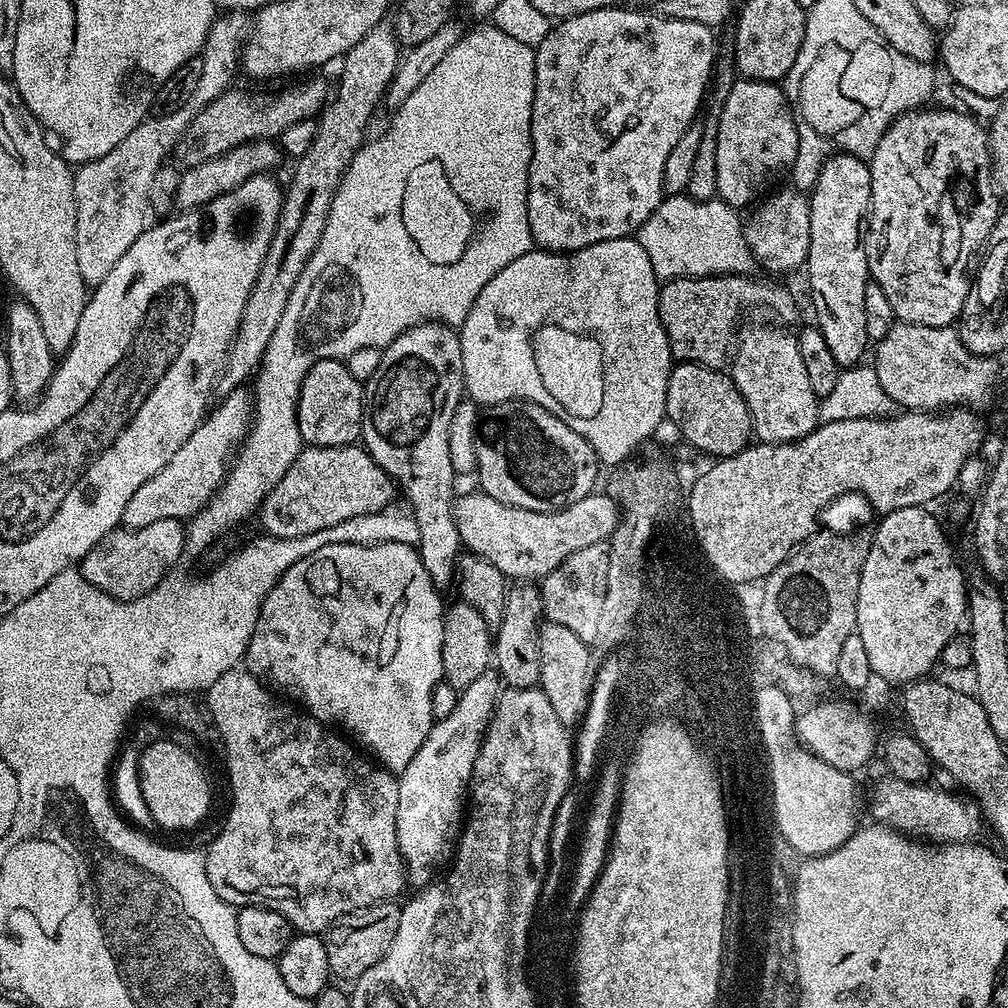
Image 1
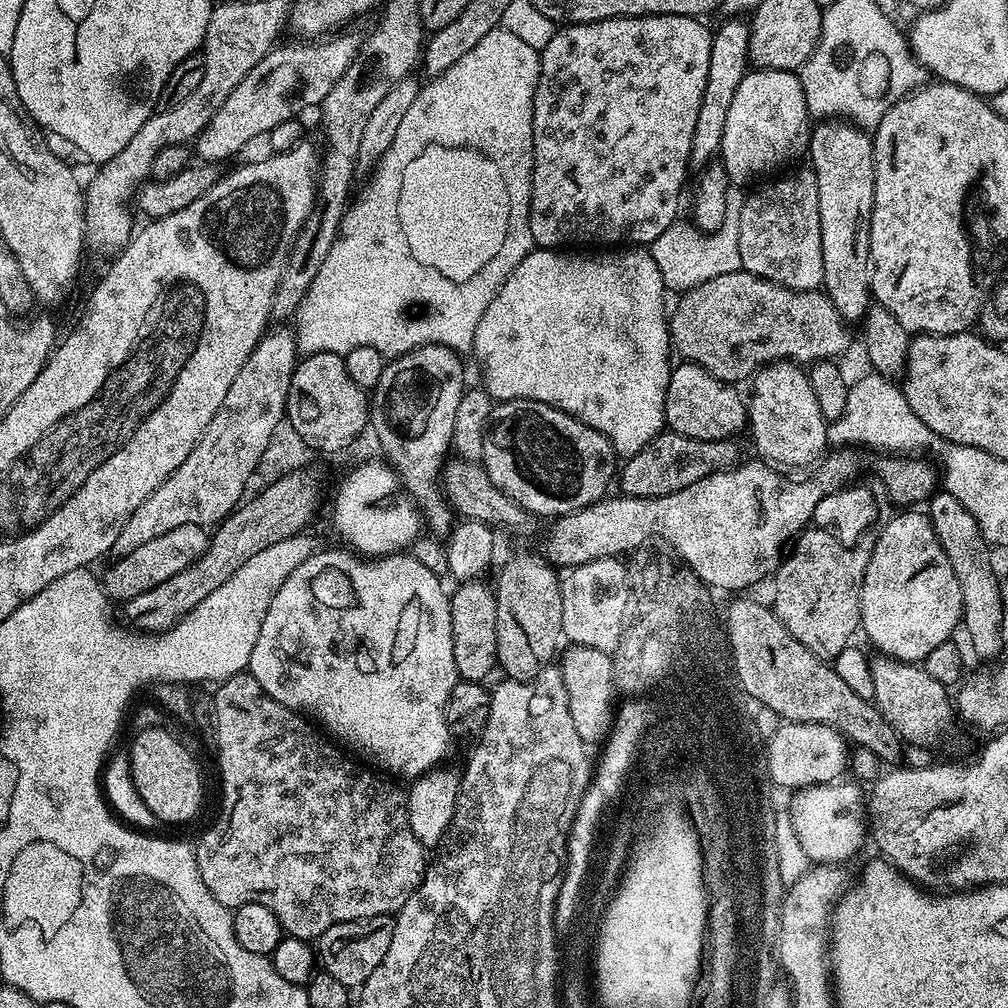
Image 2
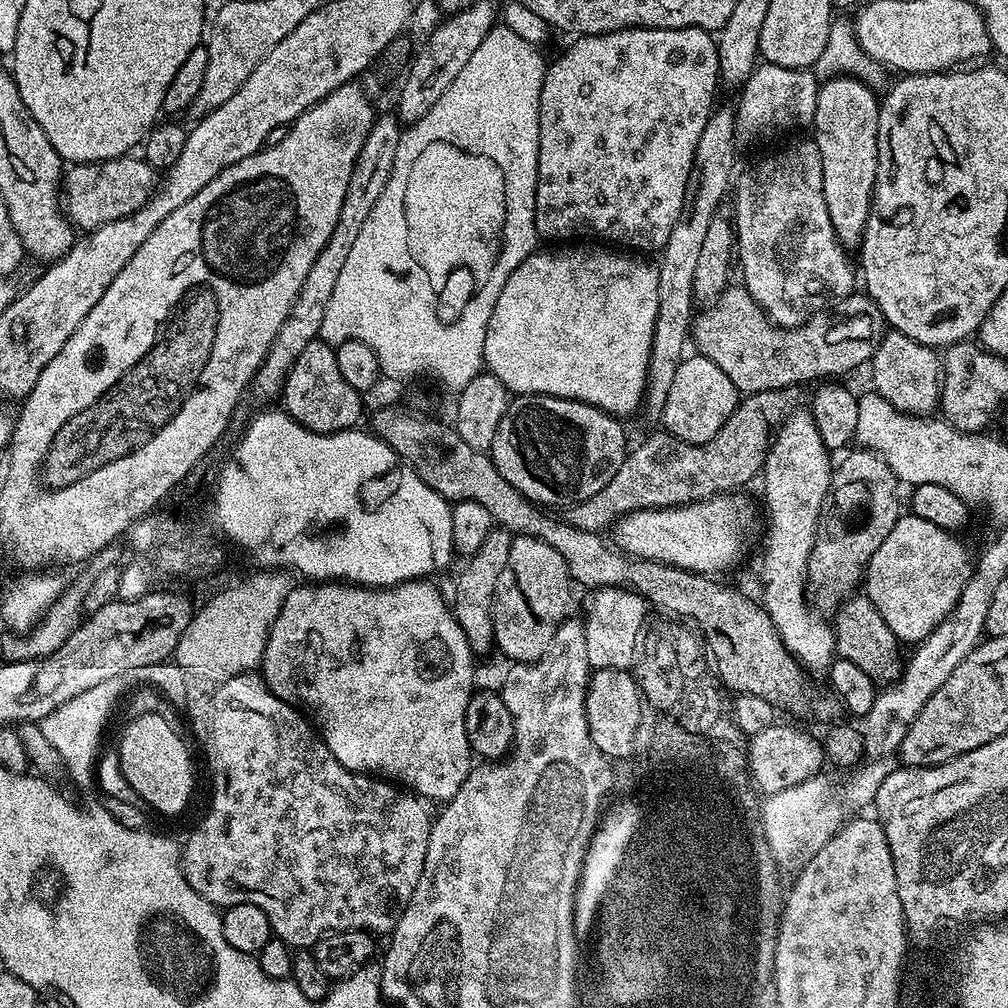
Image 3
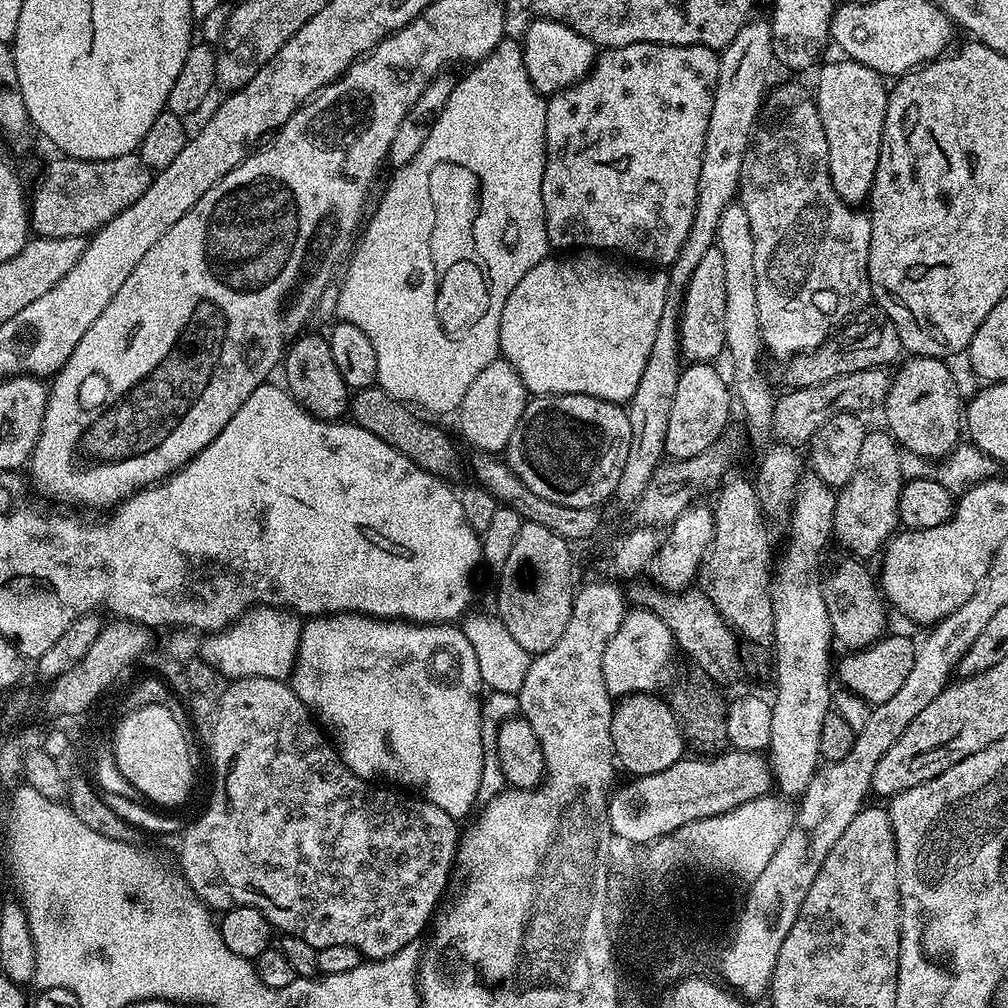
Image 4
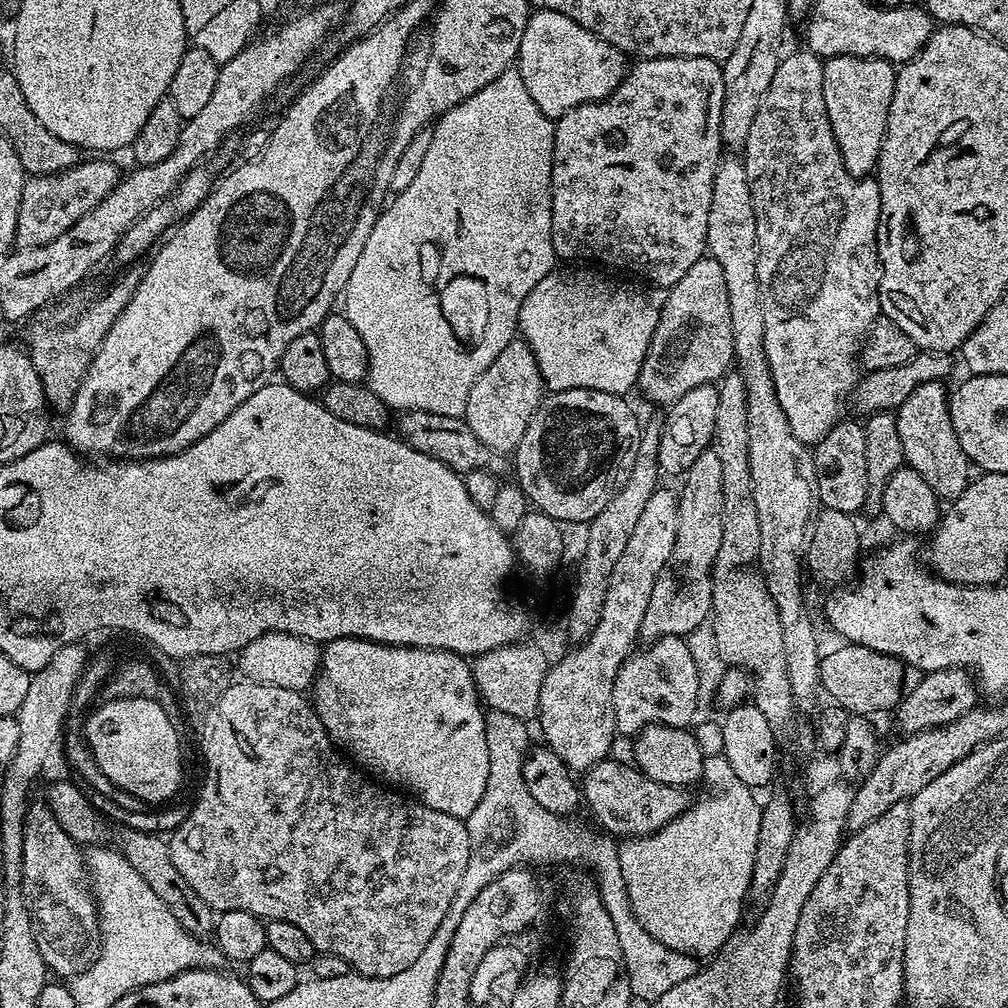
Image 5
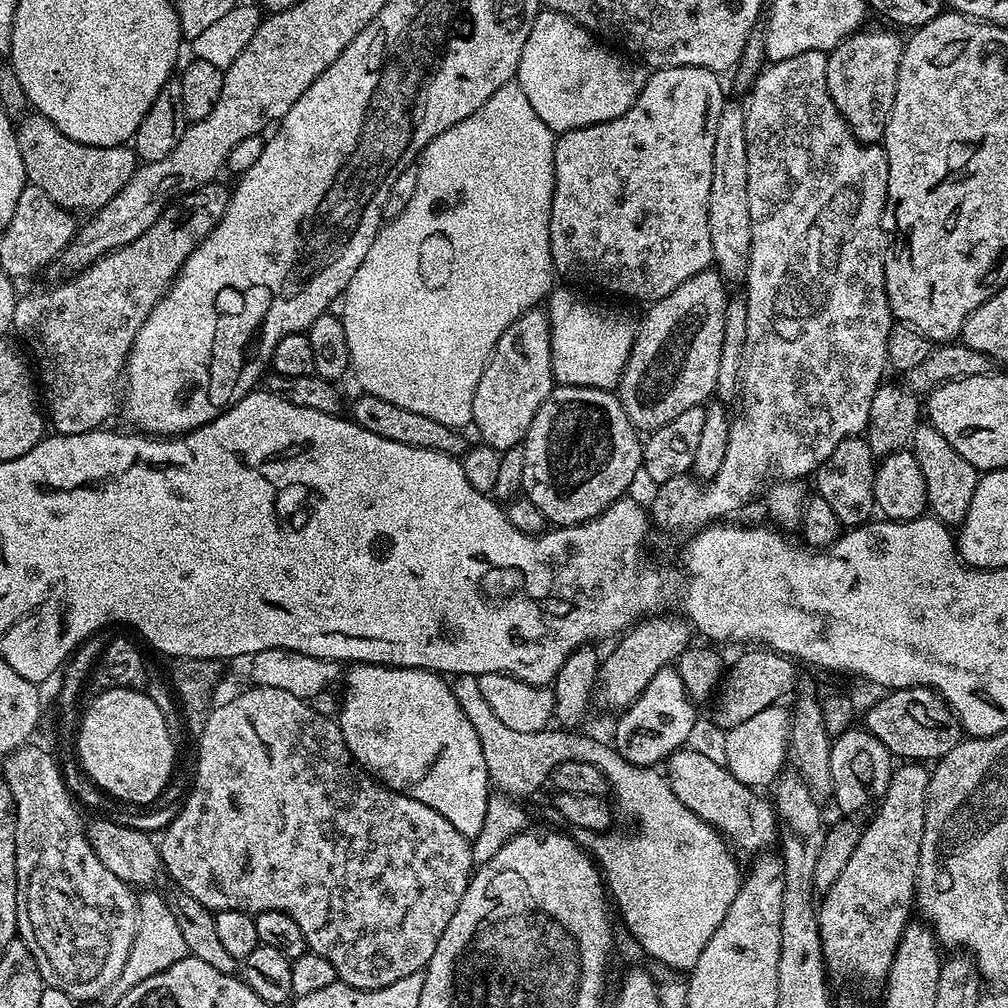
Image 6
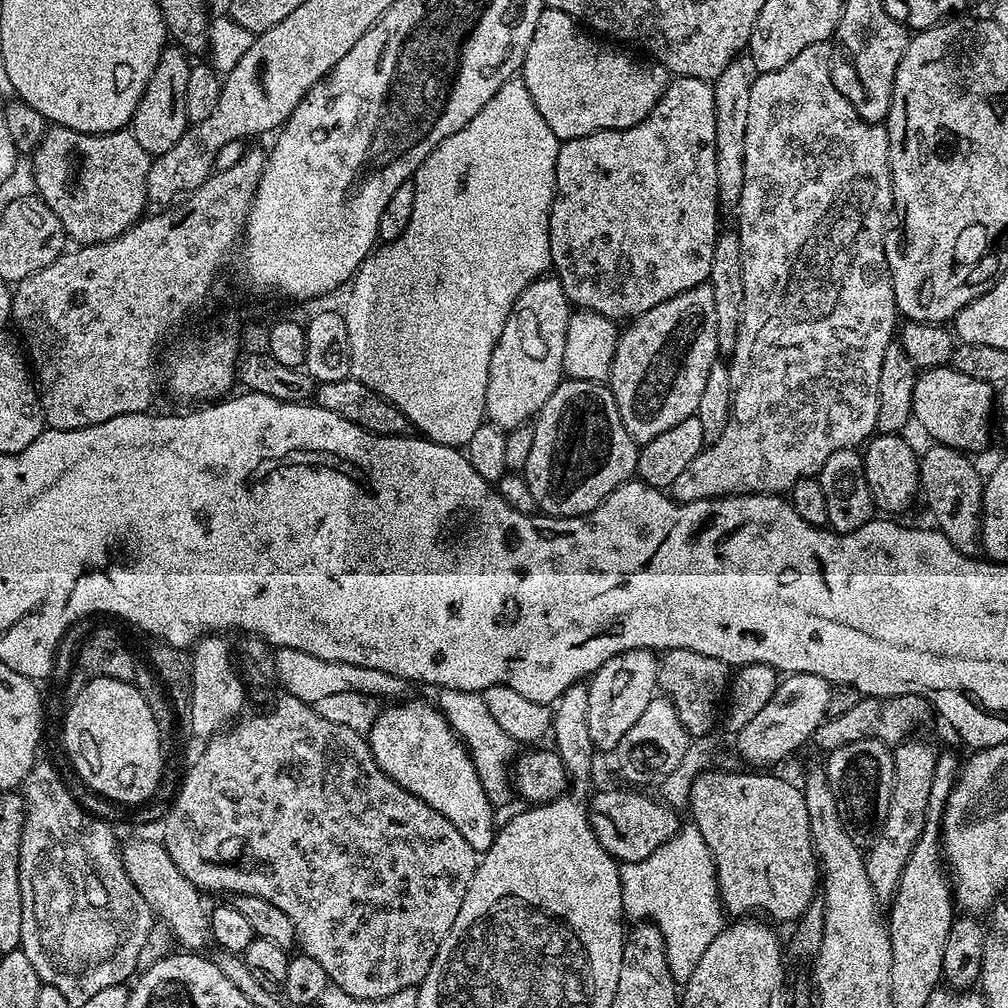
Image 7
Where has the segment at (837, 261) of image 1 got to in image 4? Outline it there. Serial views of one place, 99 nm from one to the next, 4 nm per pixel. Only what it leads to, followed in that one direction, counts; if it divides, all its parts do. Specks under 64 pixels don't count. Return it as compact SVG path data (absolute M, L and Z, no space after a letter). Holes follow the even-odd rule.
M839 58L828 64L816 80L816 109L826 130L826 146L830 150L830 178L846 203L860 206L869 199L874 174L878 170L880 136L886 122L889 85L879 72L862 66L862 62Z

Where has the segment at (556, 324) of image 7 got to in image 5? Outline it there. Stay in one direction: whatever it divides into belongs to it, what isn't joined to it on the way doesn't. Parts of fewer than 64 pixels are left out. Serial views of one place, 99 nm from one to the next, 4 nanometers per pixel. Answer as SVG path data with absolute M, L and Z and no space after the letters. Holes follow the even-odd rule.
M517 338L509 342L506 350L502 350L502 354L486 366L478 382L474 382L462 418L470 430L478 434L478 439L490 446L490 450L512 454L518 442L522 442L522 434L526 434L526 426L530 426L530 418L534 410L538 410L545 392L546 385L530 346L522 338Z

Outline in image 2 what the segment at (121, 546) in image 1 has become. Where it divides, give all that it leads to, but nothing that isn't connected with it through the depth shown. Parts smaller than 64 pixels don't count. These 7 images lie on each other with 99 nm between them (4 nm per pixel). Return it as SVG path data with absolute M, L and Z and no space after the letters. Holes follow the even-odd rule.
M177 526L166 534L158 534L158 538L150 538L150 542L138 546L134 554L113 559L112 565L102 572L102 587L113 601L127 602L138 594L146 594L146 590L154 590L166 578L174 578L174 574L182 574L186 566L190 566L208 549L210 532L202 526Z

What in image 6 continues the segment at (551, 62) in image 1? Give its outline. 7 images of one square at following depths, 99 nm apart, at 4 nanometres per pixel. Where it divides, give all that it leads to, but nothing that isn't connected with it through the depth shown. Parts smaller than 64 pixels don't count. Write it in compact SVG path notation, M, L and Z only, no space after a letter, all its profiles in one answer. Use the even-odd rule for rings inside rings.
M674 66L658 68L649 75L642 86L634 106L618 118L601 124L591 124L585 128L575 128L556 136L554 146L554 194L550 210L550 250L552 266L557 273L569 272L576 280L585 280L596 288L605 288L616 296L629 296L632 300L661 300L670 290L678 290L686 278L709 271L713 267L710 246L710 226L708 225L708 203L710 202L710 178L714 174L714 134L718 130L718 114L726 103L721 77L715 72L698 66Z

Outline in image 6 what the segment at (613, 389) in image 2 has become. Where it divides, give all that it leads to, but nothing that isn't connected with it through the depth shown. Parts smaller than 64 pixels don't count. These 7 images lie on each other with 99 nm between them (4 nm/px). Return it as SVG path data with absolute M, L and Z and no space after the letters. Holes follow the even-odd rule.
M559 288L546 300L555 383L560 386L573 384L583 388L615 389L630 358L632 343L636 340L634 324L612 308L603 308L568 288Z

